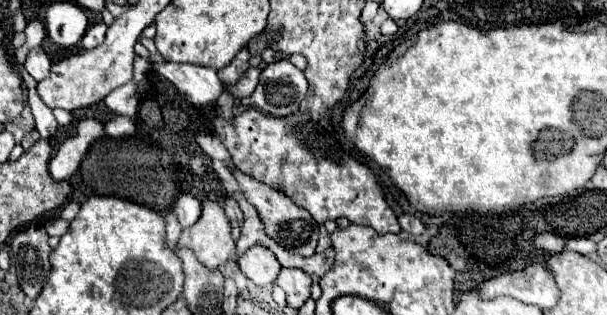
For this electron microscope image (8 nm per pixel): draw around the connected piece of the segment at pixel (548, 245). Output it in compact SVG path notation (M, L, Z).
M539 234L535 238L535 246L543 248L547 252L561 252L563 250L563 244L565 244L565 238L555 236L555 234Z

